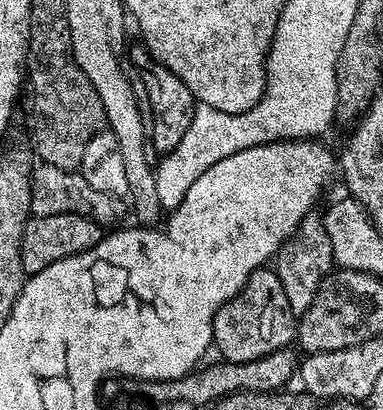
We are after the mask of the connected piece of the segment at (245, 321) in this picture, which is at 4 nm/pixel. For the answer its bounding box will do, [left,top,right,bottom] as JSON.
[212,269,298,363]

